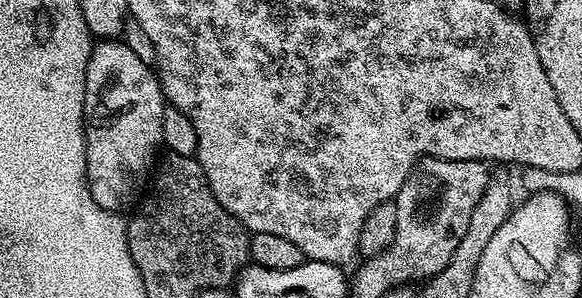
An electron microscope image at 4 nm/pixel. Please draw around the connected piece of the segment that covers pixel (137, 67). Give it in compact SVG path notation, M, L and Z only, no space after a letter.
M100 40L93 45L92 55L86 64L84 139L86 140L88 187L94 200L103 210L120 212L123 211L123 206L131 207L132 197L139 192L140 185L144 181L144 185L149 181L150 171L157 161L156 149L161 149L164 141L162 112L165 105L164 89L160 86L157 71L151 66L142 64L142 60L138 60L137 53L132 52L125 42Z

